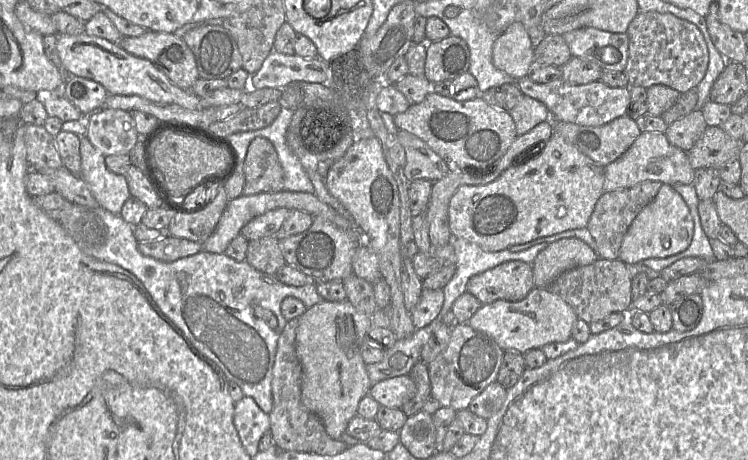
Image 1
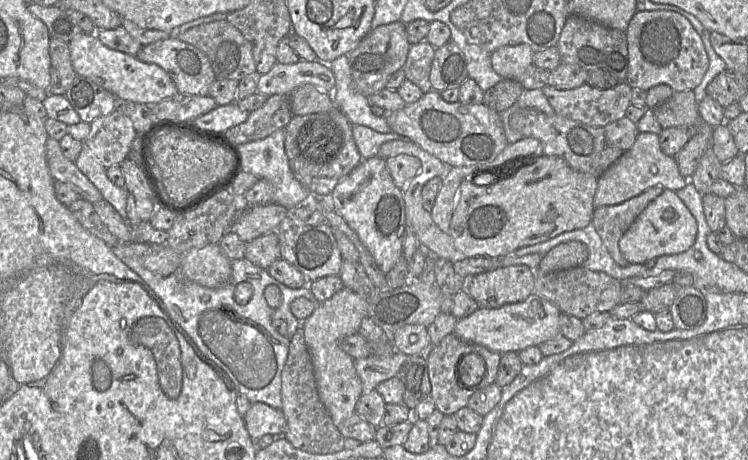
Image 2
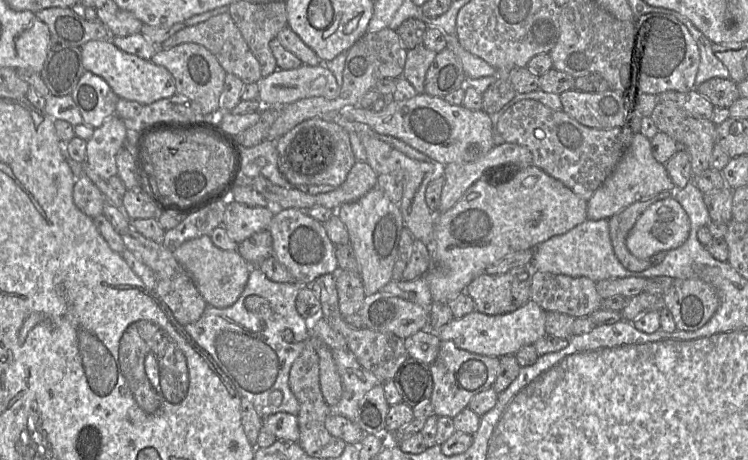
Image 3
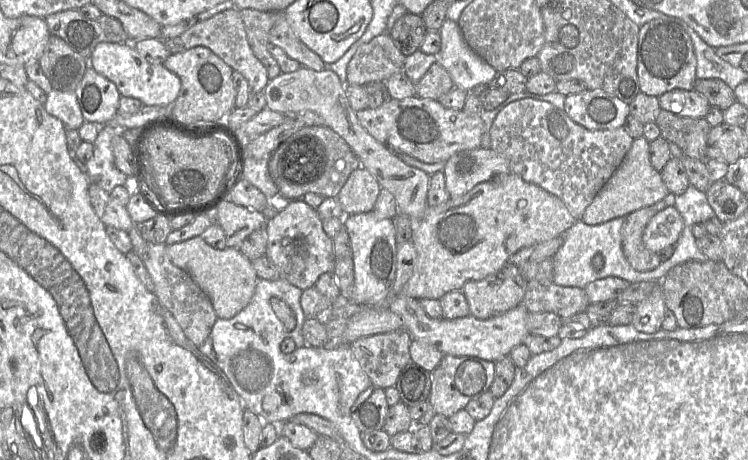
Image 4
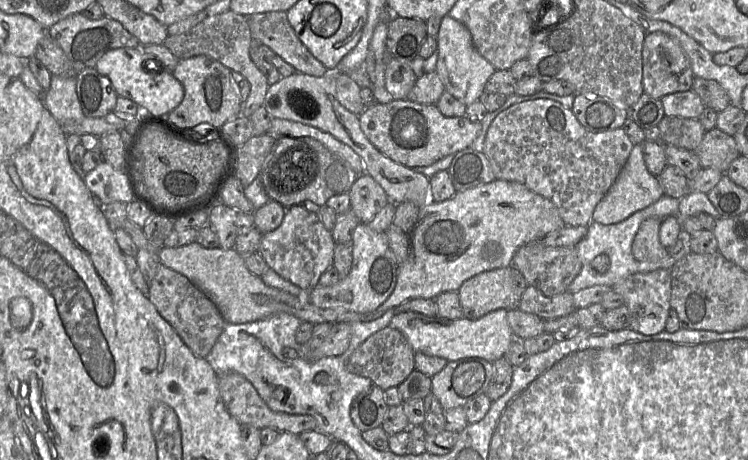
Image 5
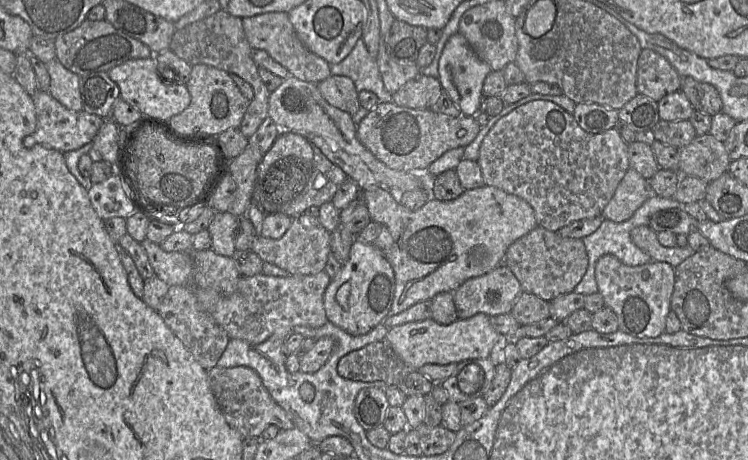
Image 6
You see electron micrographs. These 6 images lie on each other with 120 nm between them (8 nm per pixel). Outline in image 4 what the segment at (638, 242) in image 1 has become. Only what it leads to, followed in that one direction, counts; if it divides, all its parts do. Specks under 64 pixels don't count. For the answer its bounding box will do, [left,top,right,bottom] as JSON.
[644,205,684,253]

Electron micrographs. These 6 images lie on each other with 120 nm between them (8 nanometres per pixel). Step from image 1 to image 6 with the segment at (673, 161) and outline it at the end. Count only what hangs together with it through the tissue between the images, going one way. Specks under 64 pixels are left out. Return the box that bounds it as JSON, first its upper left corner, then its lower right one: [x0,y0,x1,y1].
[601,167,651,222]

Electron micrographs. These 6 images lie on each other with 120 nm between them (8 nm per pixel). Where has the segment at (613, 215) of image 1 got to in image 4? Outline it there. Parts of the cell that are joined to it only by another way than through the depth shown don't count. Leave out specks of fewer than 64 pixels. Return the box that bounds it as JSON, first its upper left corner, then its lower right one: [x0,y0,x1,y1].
[621,194,674,271]

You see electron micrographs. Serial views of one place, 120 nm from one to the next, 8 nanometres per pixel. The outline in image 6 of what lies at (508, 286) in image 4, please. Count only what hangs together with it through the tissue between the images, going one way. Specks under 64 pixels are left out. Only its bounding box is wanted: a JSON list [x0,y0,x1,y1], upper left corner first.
[453,265,523,319]

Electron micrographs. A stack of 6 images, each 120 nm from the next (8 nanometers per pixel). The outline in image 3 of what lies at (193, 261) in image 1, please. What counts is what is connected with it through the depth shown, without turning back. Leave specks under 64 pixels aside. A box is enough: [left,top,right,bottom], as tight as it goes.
[183,266,311,418]

